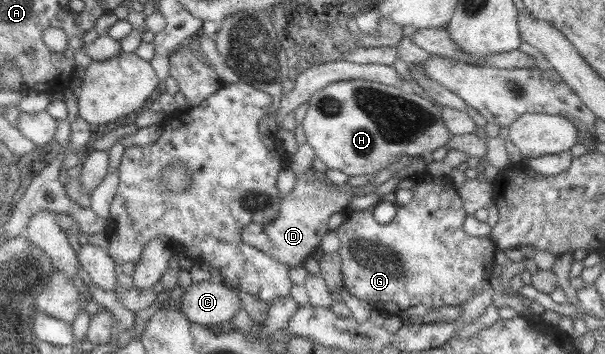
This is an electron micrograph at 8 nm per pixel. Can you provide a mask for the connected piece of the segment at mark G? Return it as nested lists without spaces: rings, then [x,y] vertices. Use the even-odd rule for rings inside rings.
[[[426,170],[412,173],[406,179],[400,179],[394,189],[381,196],[379,201],[389,201],[395,206],[395,215],[388,223],[376,222],[372,217],[372,208],[368,208],[353,211],[332,231],[340,239],[337,252],[340,255],[342,286],[346,293],[365,301],[384,315],[396,314],[415,305],[424,305],[428,309],[445,305],[453,308],[462,304],[469,298],[470,291],[480,288],[480,283],[494,274],[496,247],[488,237],[470,237],[462,231],[467,215],[448,175],[435,176]],[[399,188],[409,188],[412,192],[410,201],[404,205],[395,200]]]

